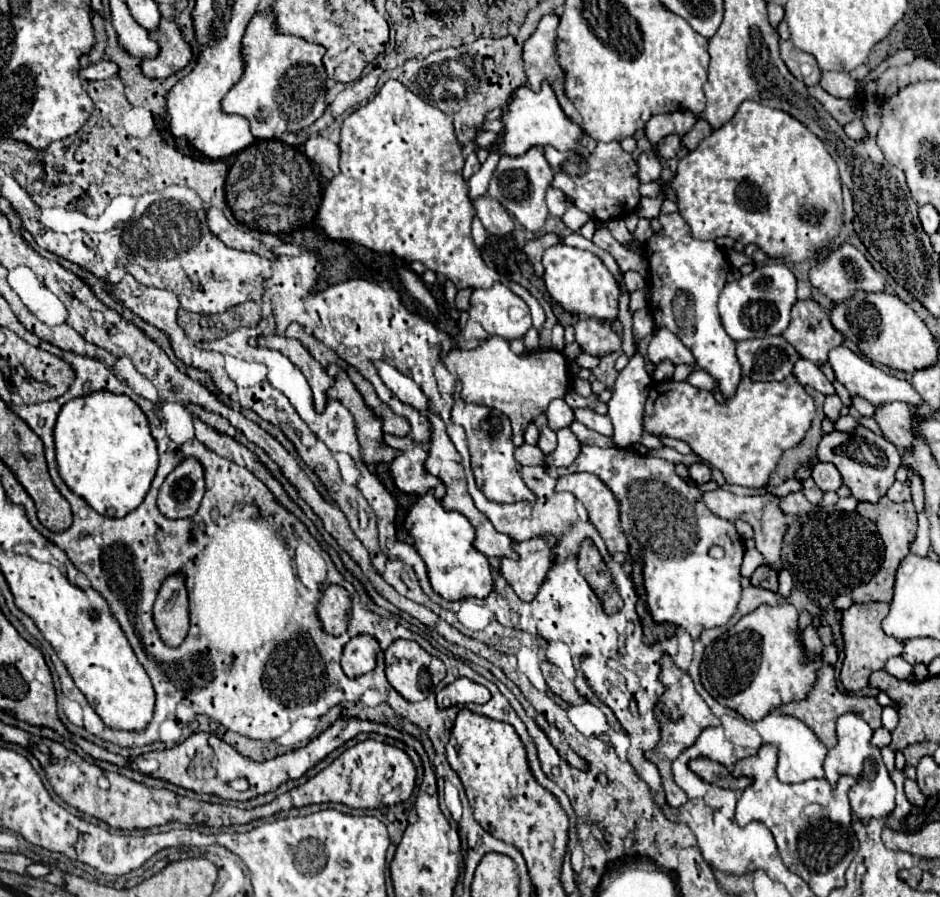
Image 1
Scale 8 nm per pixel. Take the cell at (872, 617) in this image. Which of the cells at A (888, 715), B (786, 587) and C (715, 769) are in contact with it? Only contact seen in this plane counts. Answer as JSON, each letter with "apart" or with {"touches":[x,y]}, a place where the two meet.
{"A":"apart","B":"apart","C":"apart"}

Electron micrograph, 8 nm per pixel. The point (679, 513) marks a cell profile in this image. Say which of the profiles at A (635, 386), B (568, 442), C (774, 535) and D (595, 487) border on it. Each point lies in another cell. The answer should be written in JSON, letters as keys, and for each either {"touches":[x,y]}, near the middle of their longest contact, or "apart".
{"A":{"touches":[623,447]},"B":{"touches":[570,463]},"C":{"touches":[713,512]},"D":{"touches":[613,495]}}

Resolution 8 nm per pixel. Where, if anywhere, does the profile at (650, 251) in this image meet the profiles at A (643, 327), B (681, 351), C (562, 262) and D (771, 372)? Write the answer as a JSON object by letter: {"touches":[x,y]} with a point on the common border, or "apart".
{"A":{"touches":[651,317]},"B":{"touches":[681,342]},"C":"apart","D":{"touches":[738,359]}}

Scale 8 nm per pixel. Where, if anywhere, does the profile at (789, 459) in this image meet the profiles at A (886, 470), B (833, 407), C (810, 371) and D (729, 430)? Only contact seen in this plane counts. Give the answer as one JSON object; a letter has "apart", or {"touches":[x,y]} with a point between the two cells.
{"A":{"touches":[818,443]},"B":{"touches":[822,407]},"C":{"touches":[816,390]},"D":{"touches":[804,435]}}

